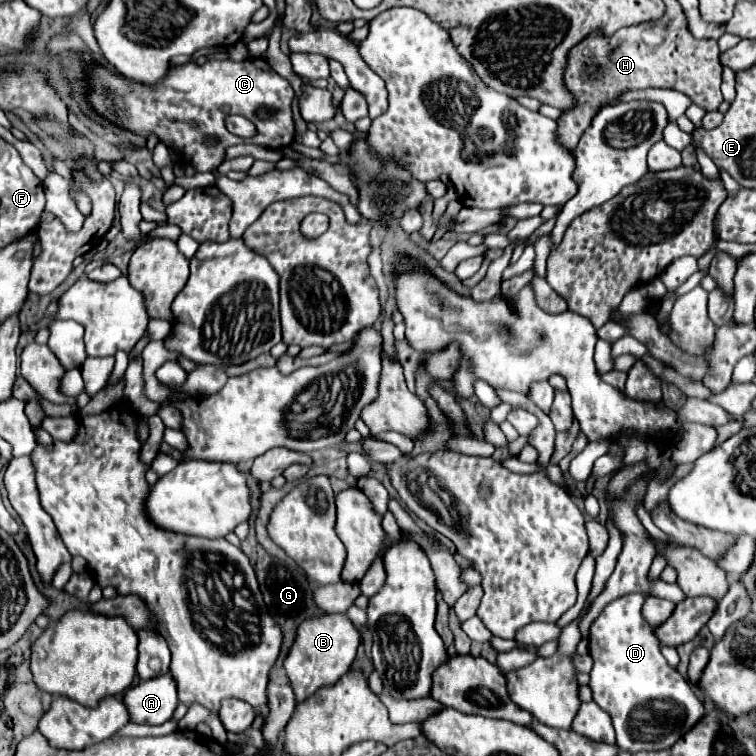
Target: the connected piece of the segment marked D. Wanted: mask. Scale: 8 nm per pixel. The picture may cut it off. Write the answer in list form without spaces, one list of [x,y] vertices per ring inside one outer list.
[[[625,594],[611,600],[605,606],[607,618],[601,610],[589,628],[589,654],[595,662],[589,680],[593,700],[613,718],[617,746],[631,754],[673,746],[703,716],[701,700],[661,656],[661,644],[641,616],[643,598],[647,596]]]

